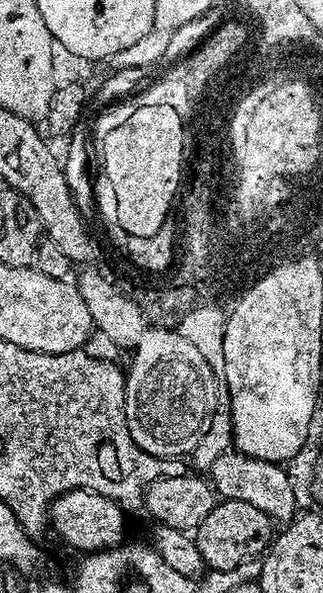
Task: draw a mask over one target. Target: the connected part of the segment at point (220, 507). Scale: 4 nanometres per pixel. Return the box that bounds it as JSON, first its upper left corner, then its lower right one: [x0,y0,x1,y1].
[194,499,274,572]

